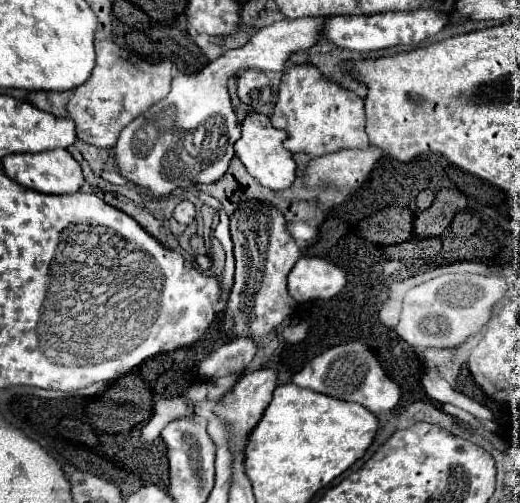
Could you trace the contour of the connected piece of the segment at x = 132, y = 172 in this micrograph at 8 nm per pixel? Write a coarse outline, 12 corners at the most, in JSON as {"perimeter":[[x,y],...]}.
{"perimeter":[[327,18],[259,28],[119,136],[119,174],[155,200],[225,176],[241,130],[227,80],[283,72]]}

